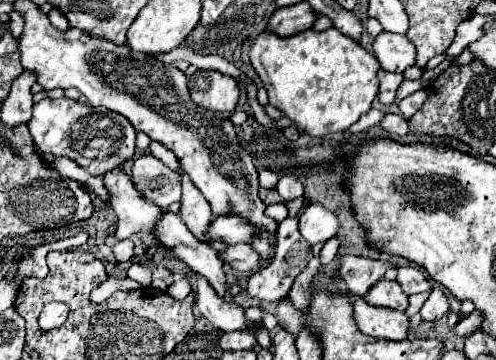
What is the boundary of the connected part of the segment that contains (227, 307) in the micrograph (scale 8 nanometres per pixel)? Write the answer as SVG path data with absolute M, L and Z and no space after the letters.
M190 270L190 276L196 280L196 306L202 312L206 320L210 320L218 330L238 330L238 328L248 328L252 322L244 318L244 308L238 304L230 304L222 298L216 296L214 288L200 276L198 272Z

